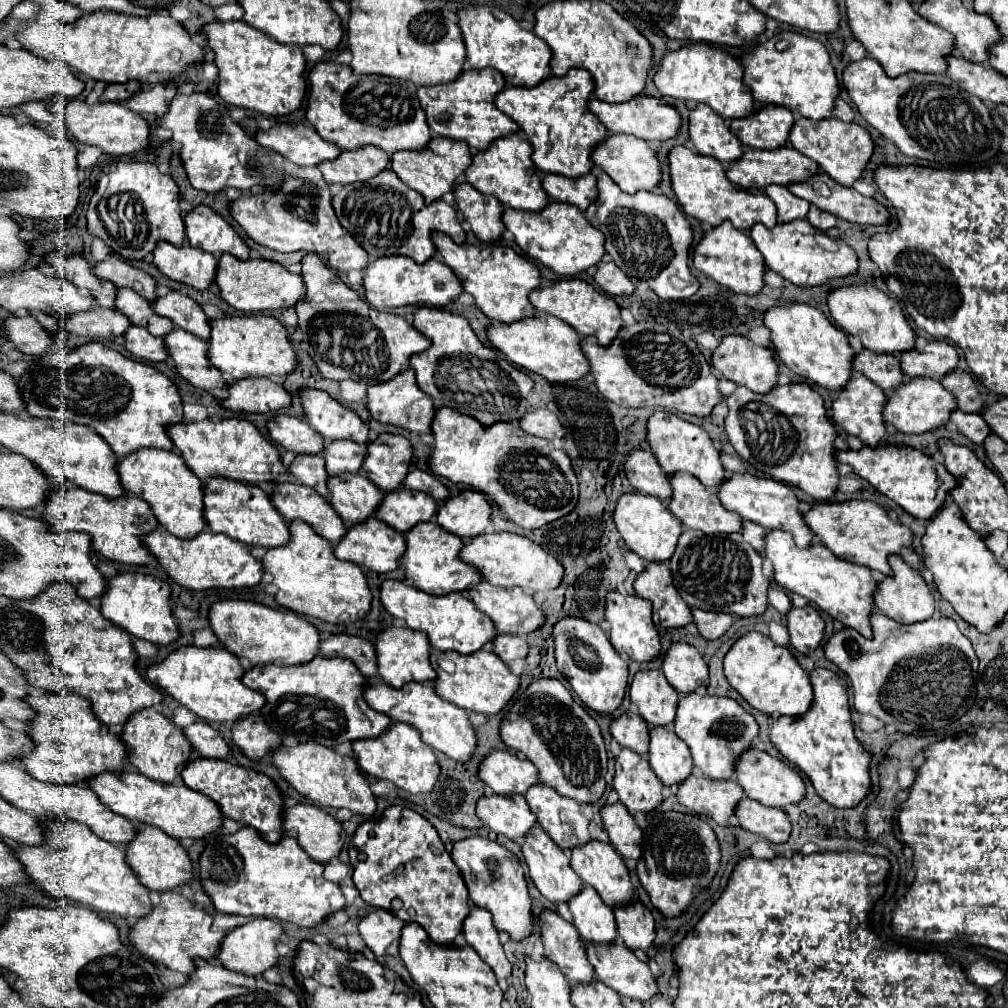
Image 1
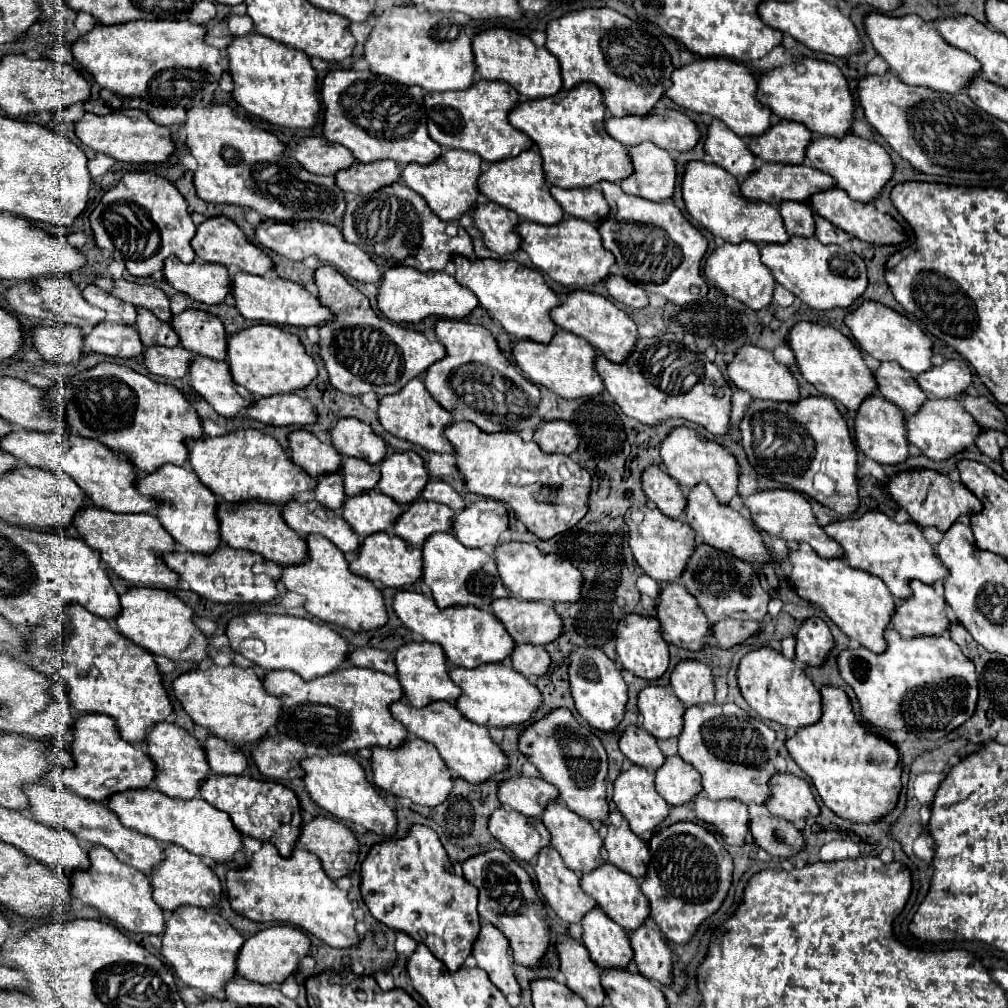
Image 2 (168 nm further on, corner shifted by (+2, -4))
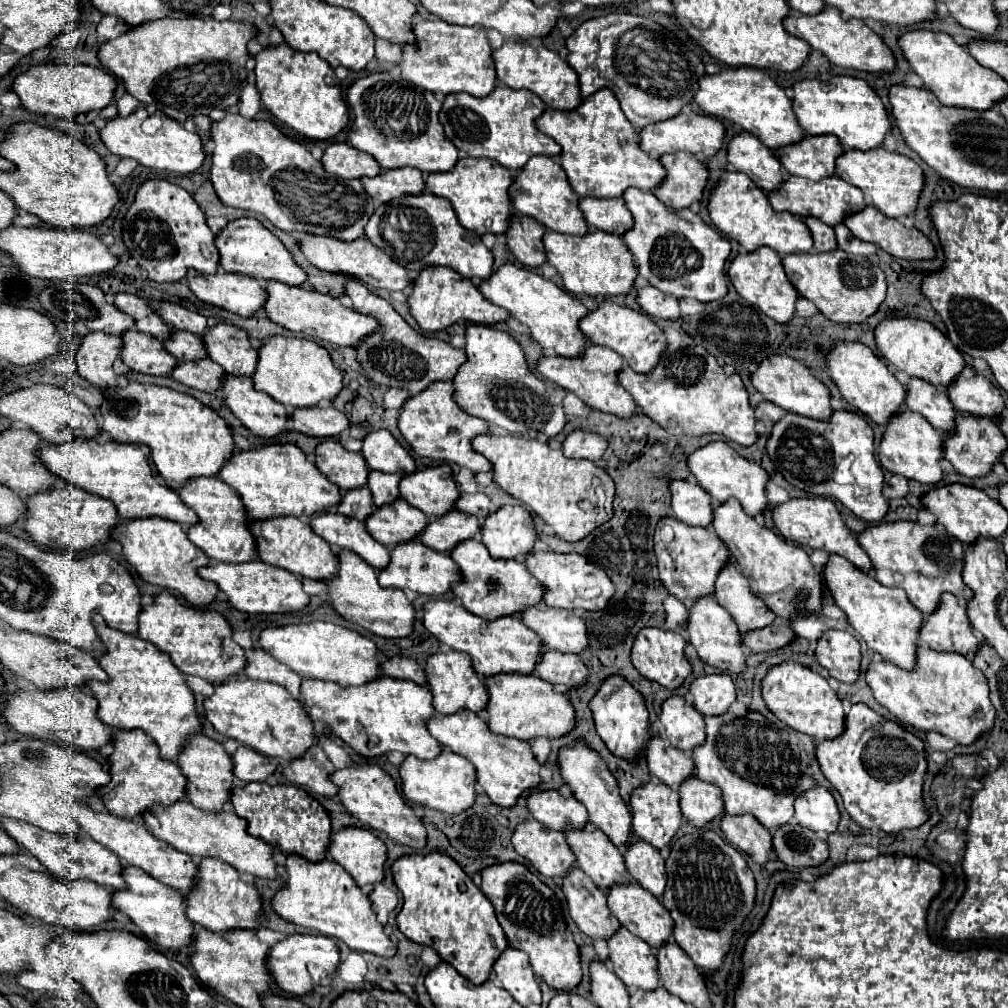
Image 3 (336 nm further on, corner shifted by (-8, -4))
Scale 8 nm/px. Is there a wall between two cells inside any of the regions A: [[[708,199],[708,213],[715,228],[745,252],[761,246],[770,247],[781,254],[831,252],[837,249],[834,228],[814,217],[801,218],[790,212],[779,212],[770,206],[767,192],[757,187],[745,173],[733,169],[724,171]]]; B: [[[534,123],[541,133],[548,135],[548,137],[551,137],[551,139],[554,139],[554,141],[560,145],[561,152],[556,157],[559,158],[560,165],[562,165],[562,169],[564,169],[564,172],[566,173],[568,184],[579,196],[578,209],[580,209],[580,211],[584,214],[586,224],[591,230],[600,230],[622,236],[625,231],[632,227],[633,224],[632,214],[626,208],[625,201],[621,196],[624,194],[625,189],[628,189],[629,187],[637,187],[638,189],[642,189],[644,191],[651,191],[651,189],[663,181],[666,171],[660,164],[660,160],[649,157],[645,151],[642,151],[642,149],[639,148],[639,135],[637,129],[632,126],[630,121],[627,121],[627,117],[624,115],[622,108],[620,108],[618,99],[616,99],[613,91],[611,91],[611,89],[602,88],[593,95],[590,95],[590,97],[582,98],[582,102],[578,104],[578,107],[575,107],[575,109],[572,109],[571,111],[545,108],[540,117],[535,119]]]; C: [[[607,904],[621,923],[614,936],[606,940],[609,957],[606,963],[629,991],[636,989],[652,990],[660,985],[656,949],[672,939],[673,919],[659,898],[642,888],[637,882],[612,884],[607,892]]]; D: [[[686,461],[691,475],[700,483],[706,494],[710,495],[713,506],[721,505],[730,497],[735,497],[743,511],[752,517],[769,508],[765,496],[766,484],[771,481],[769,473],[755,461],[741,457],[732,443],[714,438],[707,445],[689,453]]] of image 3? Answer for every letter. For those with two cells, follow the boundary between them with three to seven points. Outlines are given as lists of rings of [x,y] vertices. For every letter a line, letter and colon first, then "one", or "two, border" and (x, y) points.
A: two, border (803, 218), (803, 223), (811, 236), (813, 250)
B: two, border (621, 196), (605, 198), (586, 195), (579, 197)
C: two, border (621, 926), (623, 925), (655, 949)
D: one

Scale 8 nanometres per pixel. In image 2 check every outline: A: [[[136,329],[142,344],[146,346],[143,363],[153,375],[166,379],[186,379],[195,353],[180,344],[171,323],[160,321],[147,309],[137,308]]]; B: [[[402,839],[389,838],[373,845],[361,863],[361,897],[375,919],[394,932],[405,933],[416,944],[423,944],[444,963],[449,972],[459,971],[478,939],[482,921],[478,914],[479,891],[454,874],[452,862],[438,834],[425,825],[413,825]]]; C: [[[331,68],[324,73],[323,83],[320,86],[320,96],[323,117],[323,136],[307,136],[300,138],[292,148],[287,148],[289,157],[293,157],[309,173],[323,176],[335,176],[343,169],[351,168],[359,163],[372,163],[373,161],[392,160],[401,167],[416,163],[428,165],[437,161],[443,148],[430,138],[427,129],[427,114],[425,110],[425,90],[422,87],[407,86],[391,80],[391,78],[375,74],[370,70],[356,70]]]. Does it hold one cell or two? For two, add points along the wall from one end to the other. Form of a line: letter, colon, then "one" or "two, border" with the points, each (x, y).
A: two, border (179, 344), (174, 347), (154, 345), (146, 348)
B: one
C: two, border (323, 137), (341, 144), (357, 161)

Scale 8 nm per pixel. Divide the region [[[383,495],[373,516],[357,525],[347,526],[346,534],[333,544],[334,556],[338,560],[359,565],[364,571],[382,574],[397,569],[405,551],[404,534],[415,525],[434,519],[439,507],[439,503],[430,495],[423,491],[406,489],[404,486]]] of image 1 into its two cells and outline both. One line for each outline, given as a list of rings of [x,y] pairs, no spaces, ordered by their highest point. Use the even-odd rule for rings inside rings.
[[[404,486],[383,495],[373,516],[402,534],[417,524],[434,519],[439,507],[439,503],[430,495]]]
[[[370,516],[357,525],[347,526],[346,534],[343,534],[342,538],[333,544],[334,556],[338,560],[359,565],[364,571],[388,573],[401,565],[400,558],[405,551],[405,539],[403,538],[404,534],[398,532],[397,529]]]

